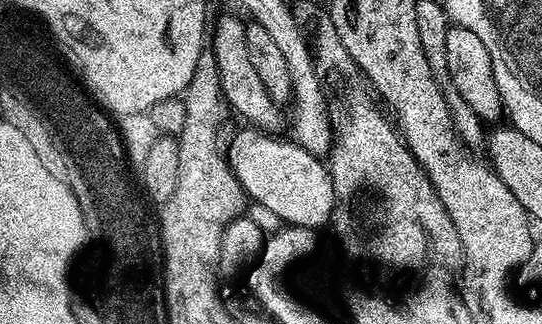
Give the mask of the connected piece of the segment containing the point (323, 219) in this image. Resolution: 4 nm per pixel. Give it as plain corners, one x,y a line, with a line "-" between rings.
241,127
241,130
227,141
227,160
231,171
237,179
246,198
250,202
258,201
269,213
274,213
285,225
302,225
305,229
320,230
320,225
328,226
333,215
333,184
329,178
326,162
320,157
311,155
296,140
280,141
277,135
263,133
252,127

